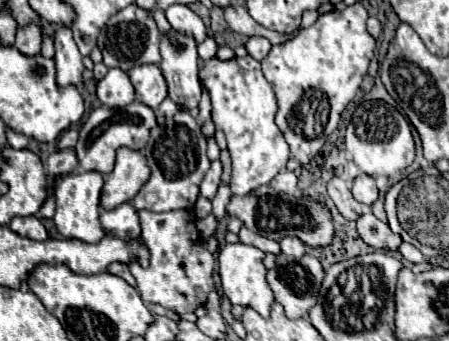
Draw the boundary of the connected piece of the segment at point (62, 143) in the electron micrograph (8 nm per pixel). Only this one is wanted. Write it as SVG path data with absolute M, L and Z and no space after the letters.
M68 129L62 139L58 141L56 145L56 151L62 151L62 149L68 149L68 147L74 147L74 143L78 141L78 129Z

